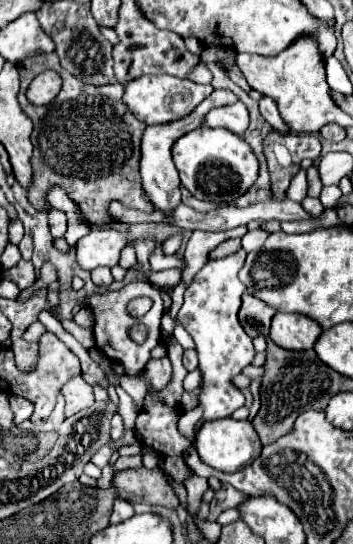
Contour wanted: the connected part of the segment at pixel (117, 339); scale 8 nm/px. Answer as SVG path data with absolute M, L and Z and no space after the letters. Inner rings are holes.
M133 282L133 284L127 284L123 286L121 290L107 290L107 292L101 292L101 294L93 294L93 296L87 296L83 298L83 306L89 306L91 312L93 312L93 318L95 318L95 326L93 326L93 336L95 336L95 344L97 348L107 356L107 358L115 358L117 362L121 362L125 366L125 372L127 374L139 374L147 360L151 358L149 356L149 350L153 346L159 344L159 338L161 338L161 332L159 332L159 322L161 322L161 316L163 316L163 300L159 296L159 290L153 286L153 284L147 284L147 282ZM137 296L149 296L153 300L153 306L151 310L141 316L141 318L131 318L127 312L125 312L125 306L129 300L137 298ZM133 326L145 326L147 328L147 338L143 344L137 344L131 340L129 336L129 330Z

